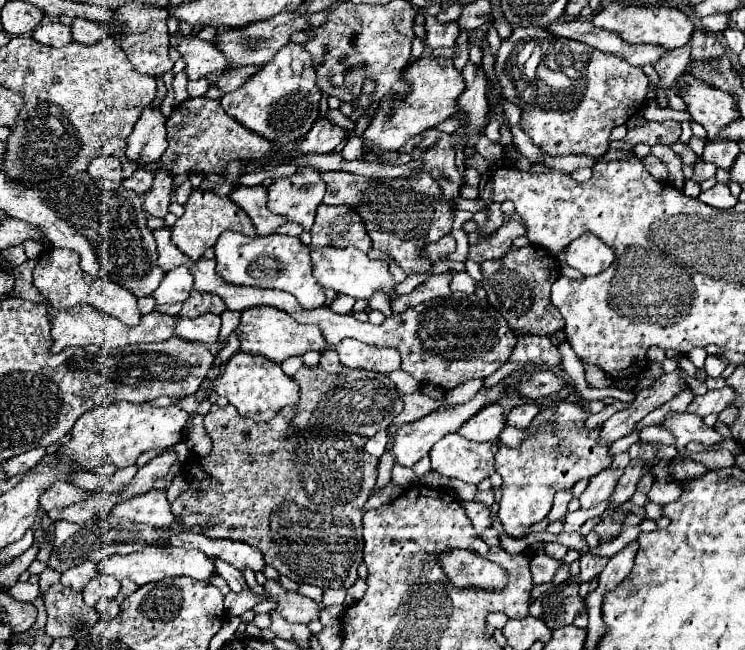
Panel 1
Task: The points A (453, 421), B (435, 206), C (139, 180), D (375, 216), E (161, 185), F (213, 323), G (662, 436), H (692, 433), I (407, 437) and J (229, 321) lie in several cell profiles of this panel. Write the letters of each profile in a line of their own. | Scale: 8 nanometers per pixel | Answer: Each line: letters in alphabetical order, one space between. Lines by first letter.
A I
B D
C
E
F
G
H
J

